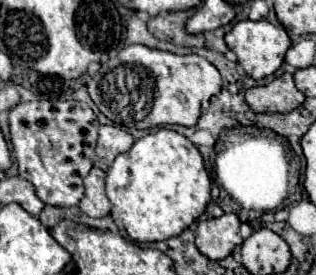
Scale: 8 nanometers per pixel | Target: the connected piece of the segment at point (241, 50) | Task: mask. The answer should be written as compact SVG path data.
M240 20L226 32L226 44L238 56L240 66L250 78L266 78L282 66L284 54L290 48L290 38L282 26L274 26L268 20Z

